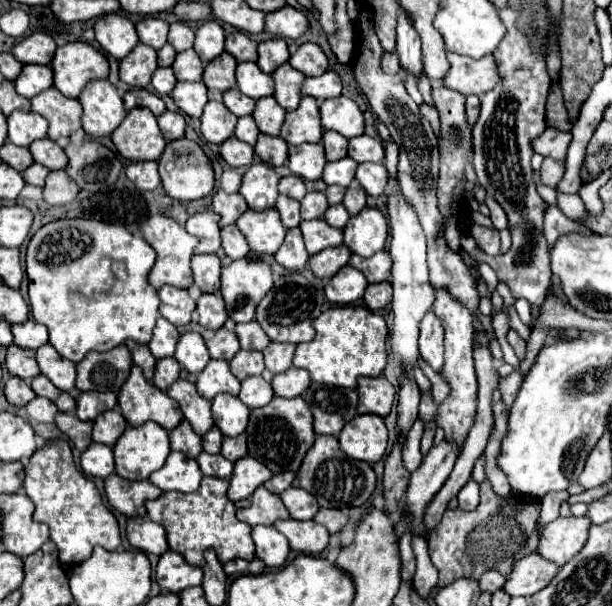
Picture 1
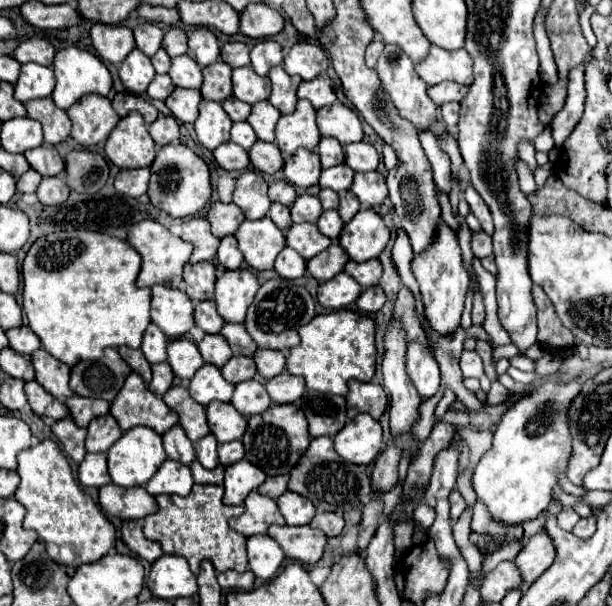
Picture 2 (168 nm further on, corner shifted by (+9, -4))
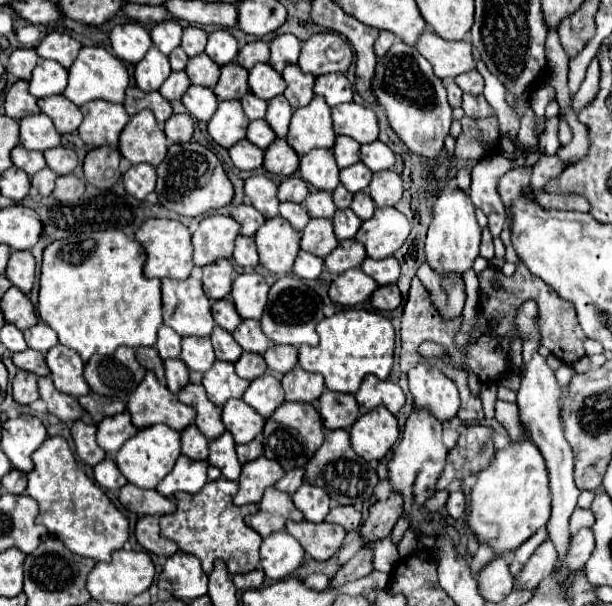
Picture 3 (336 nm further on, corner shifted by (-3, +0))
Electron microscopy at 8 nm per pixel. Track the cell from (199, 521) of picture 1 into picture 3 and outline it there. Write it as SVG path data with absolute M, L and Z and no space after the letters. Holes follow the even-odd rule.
M220 477L216 481L208 481L208 485L204 485L200 493L194 493L194 495L176 493L178 509L170 515L160 517L160 529L162 529L160 533L166 539L176 541L180 551L196 555L202 563L204 573L208 575L216 559L226 561L228 571L232 575L248 573L258 567L262 537L244 523L240 507L232 503L232 497L236 493L238 493L238 483L226 477Z

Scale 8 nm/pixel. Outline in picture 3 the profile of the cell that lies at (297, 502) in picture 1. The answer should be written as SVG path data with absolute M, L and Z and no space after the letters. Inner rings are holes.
M304 483L294 495L292 495L296 507L304 513L306 521L312 523L322 523L324 517L330 511L330 497L328 493L324 493L324 489L316 487L316 485L308 485Z

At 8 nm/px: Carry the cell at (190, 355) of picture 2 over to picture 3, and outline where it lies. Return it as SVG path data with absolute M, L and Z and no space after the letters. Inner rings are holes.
M188 337L182 339L182 353L180 359L188 365L192 371L208 371L210 365L216 361L214 349L208 337Z

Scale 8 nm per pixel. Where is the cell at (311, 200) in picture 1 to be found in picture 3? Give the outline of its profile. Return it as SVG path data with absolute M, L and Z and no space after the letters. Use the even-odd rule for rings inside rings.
M312 191L302 205L306 207L310 217L332 219L332 215L336 211L336 205L332 201L332 193L328 193L328 191Z

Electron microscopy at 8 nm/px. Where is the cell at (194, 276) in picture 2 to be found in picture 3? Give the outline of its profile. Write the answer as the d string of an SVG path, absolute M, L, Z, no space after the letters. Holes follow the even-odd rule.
M220 259L204 267L202 283L210 301L220 301L228 297L232 289L232 277L234 277L234 265L230 259Z

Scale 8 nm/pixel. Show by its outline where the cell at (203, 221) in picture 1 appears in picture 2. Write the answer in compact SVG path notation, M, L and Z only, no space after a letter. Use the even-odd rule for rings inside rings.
M194 217L190 221L184 223L184 233L182 233L184 241L190 241L194 245L190 263L198 263L198 261L208 261L216 255L218 243L220 239L212 235L210 231L210 223L202 217Z

